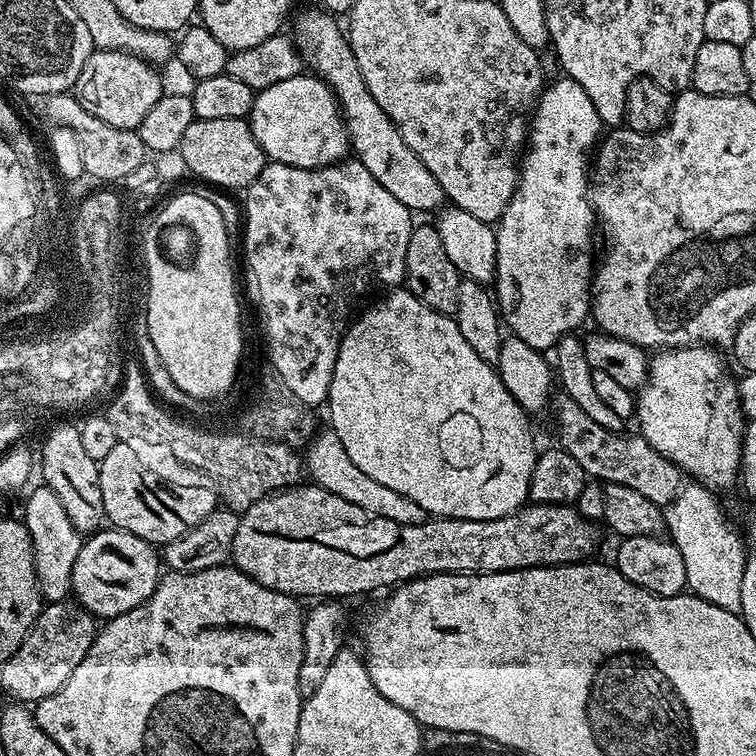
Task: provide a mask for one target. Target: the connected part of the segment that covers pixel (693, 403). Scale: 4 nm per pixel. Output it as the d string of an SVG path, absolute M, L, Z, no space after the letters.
M712 346L669 348L655 353L648 361L648 379L638 389L635 423L640 423L639 435L644 437L658 454L674 462L685 477L706 488L721 490L737 483L742 472L742 437L746 417L740 408L740 386L737 377L728 373L721 353Z

